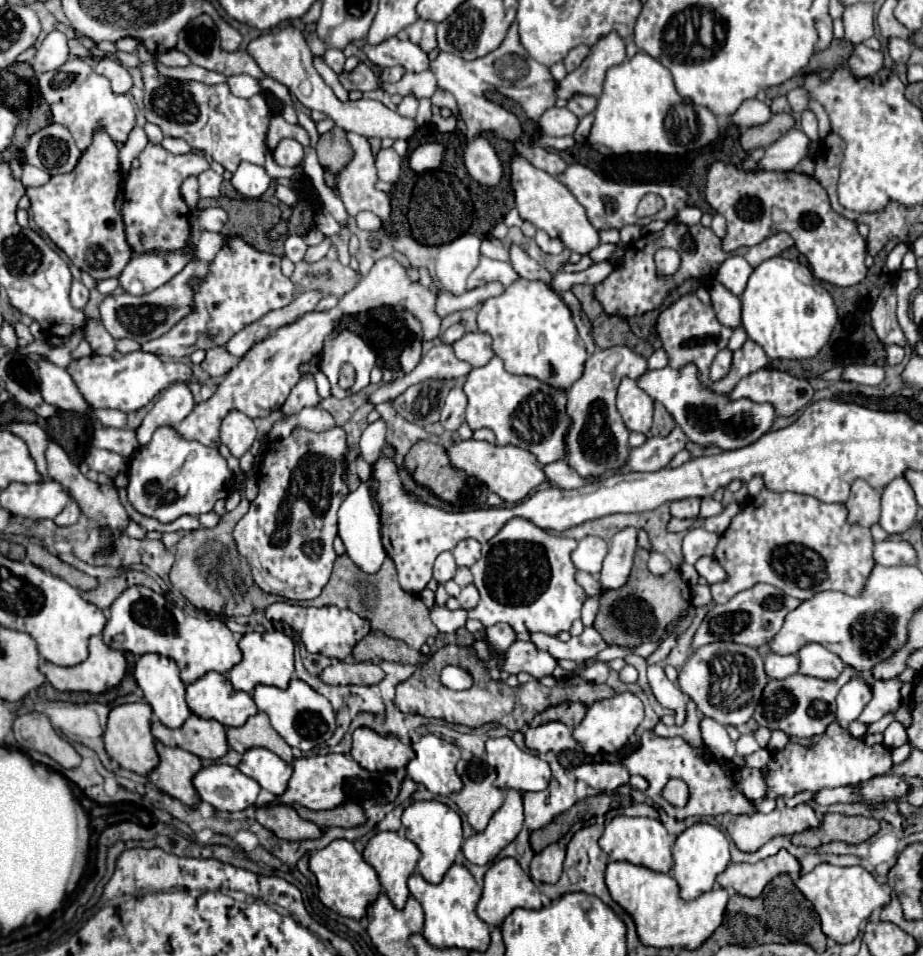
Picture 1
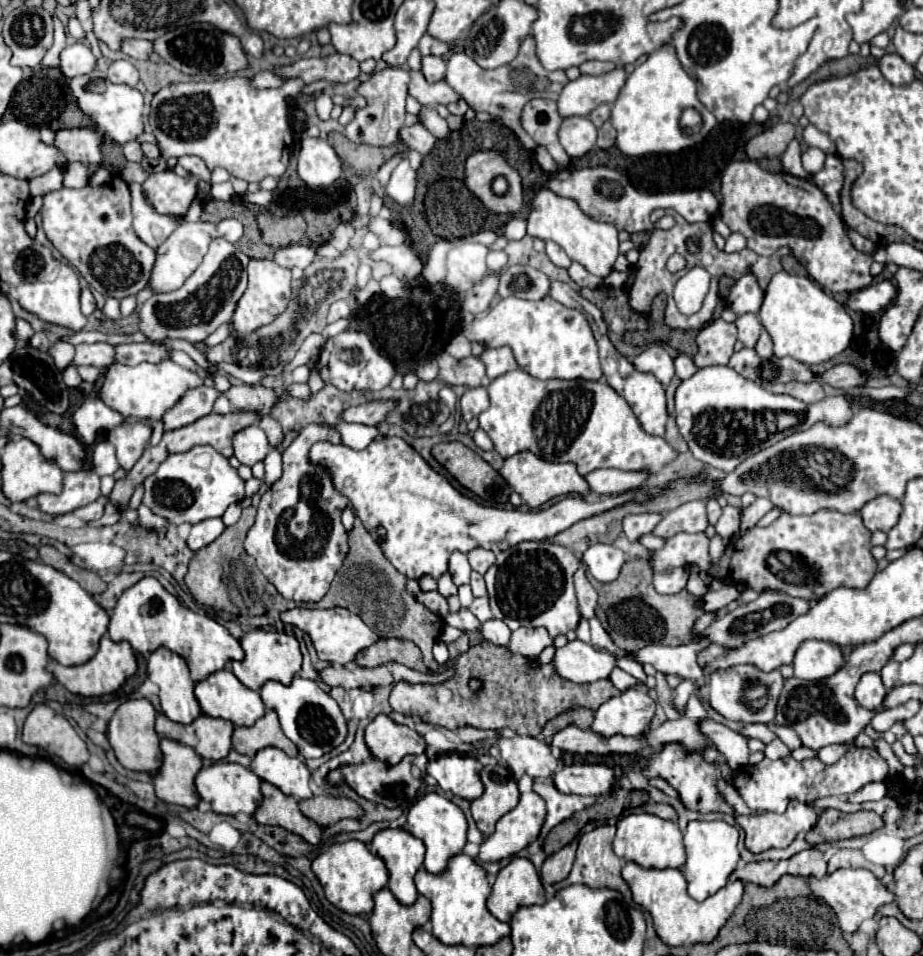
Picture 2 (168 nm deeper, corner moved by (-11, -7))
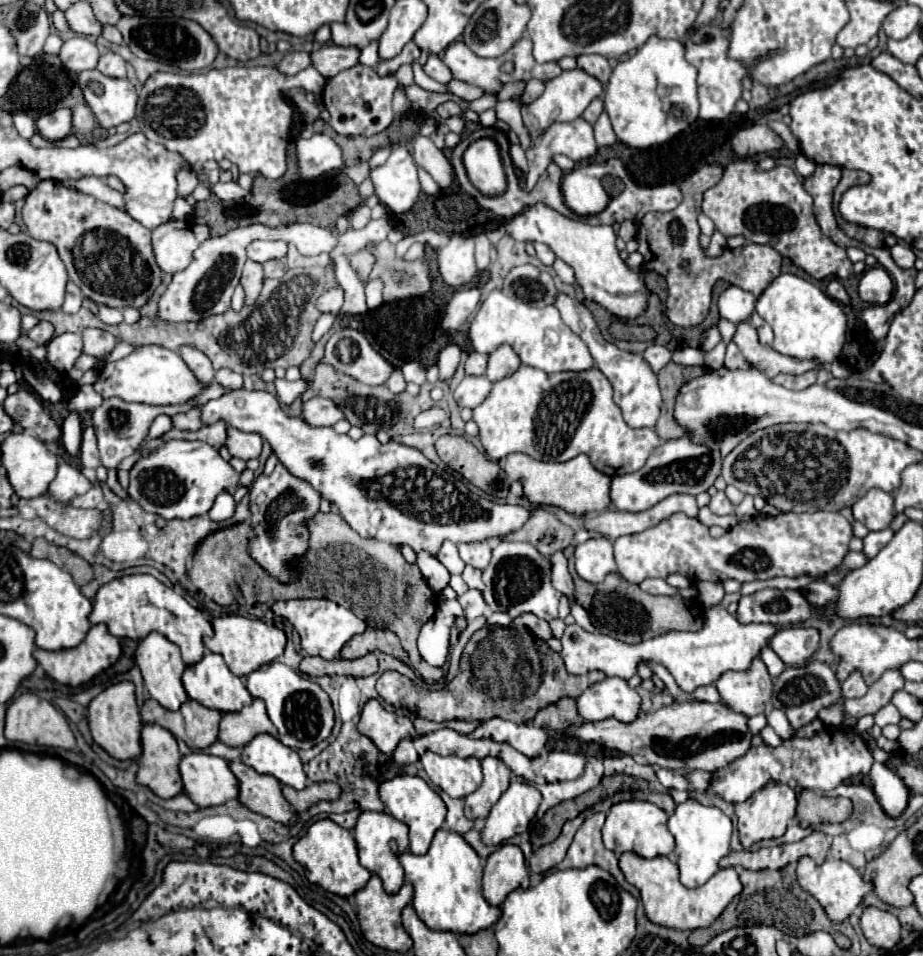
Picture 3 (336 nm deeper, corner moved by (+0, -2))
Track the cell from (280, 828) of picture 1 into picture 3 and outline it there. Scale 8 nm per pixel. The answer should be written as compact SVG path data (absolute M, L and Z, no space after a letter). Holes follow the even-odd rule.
M241 761L231 763L231 771L239 779L239 801L247 809L283 825L295 825L297 815L285 801L281 793L281 783L275 777L261 775L255 769L243 765Z

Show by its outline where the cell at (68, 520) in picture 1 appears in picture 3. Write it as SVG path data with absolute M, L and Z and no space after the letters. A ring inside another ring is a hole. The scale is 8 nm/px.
M91 487L87 493L75 497L73 501L69 501L69 505L73 507L81 507L81 509L99 509L103 507L103 493L101 493L101 487Z

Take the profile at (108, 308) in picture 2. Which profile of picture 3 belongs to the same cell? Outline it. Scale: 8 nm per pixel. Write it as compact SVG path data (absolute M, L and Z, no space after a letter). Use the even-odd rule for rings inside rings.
M99 305L99 319L107 325L117 325L123 321L123 315L119 309L109 309L107 305Z

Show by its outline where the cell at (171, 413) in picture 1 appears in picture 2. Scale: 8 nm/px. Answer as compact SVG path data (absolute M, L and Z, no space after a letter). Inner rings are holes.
M198 386L188 390L188 394L184 394L184 398L164 414L162 422L166 430L176 430L182 426L188 426L192 422L196 422L202 416L208 416L214 408L216 398L220 396L220 392L212 386Z

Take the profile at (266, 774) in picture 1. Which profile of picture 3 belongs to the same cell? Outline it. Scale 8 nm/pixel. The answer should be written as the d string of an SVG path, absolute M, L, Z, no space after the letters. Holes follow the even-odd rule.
M257 735L243 747L241 761L253 767L261 775L273 775L283 785L293 789L305 789L307 777L297 751L285 747L271 735Z

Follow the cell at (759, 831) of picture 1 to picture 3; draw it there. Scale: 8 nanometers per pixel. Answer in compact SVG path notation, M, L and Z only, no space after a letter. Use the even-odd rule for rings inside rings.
M767 785L765 789L757 791L753 797L749 797L743 803L735 805L735 815L737 815L737 829L739 829L739 839L745 849L749 849L753 843L763 841L763 839L773 839L781 837L789 825L789 821L795 817L795 807L797 807L797 797L795 791L787 785Z

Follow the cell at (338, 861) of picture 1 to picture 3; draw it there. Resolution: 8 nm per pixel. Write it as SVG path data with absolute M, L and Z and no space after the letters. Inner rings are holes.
M323 819L309 827L307 835L301 837L293 847L293 857L303 865L305 875L311 883L319 885L321 889L335 893L339 897L351 897L359 889L363 889L371 877L371 873L359 863L357 843L351 831L339 827L337 823Z

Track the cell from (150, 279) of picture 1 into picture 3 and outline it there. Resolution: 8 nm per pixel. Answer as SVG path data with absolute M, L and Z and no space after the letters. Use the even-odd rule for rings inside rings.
M167 221L153 231L153 253L159 269L167 275L175 275L193 261L193 251L211 237L211 229L205 223L193 221Z

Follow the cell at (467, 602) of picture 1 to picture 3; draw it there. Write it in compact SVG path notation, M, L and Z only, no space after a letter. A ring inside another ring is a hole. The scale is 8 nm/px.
M469 589L465 595L461 595L459 603L463 607L463 615L467 621L481 617L485 613L485 607L487 607L483 597L481 597L481 591L477 591L477 589Z

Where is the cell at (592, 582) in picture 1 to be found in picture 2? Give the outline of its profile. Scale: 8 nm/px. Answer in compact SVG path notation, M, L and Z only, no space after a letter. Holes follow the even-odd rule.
M578 568L574 574L574 586L576 586L576 598L578 598L578 608L580 608L580 616L582 618L592 618L596 604L598 604L598 594L592 588L592 584L586 578L584 568Z

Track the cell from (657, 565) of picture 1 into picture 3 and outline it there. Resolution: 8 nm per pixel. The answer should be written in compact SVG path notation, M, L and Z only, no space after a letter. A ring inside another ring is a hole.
M645 579L641 583L641 589L647 591L647 593L651 593L651 595L675 595L675 593L679 593L665 579Z

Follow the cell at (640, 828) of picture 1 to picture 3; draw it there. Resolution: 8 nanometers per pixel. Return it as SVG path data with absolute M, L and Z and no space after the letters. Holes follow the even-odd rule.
M623 801L613 805L603 825L603 843L613 853L631 851L645 859L669 855L675 849L675 839L667 829L667 813L647 801Z

